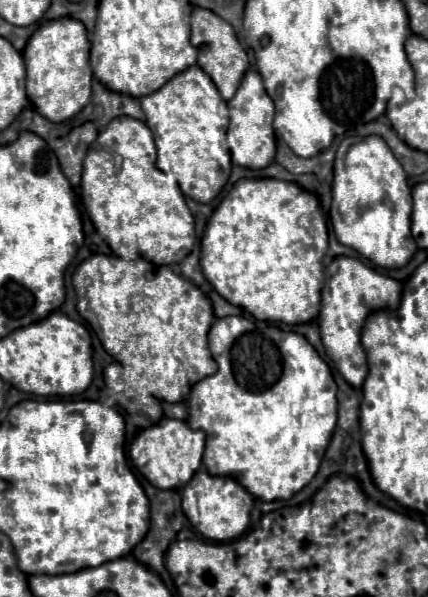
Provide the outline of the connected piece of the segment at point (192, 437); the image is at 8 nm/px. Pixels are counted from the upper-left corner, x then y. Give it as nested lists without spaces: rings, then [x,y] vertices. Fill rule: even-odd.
[[[161,419],[157,425],[139,433],[129,449],[131,463],[137,471],[147,477],[147,481],[159,489],[181,489],[201,465],[201,455],[205,447],[205,433],[193,431],[185,421]]]

